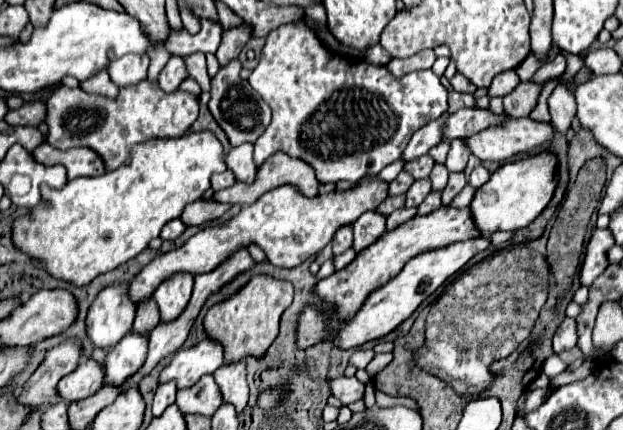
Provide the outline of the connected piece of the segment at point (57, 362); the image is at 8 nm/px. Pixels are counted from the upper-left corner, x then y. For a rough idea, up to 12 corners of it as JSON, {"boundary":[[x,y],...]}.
{"boundary":[[80,342],[54,346],[16,400],[38,410],[80,362]]}

